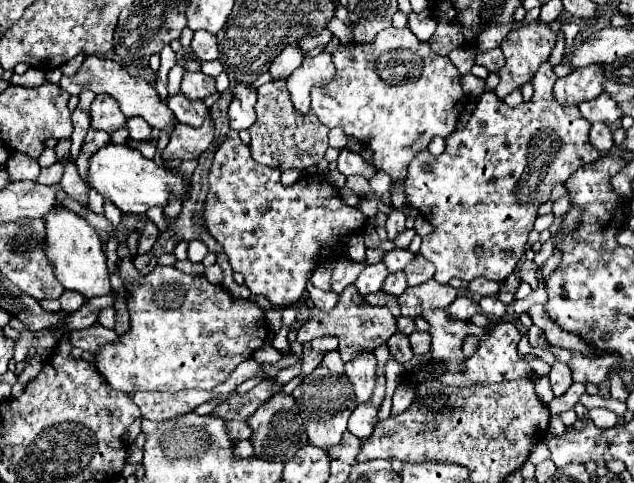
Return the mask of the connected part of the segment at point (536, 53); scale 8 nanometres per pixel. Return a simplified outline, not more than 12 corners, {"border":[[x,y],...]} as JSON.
{"border":[[531,22],[501,46],[507,62],[494,90],[504,100],[531,82],[557,32]]}

